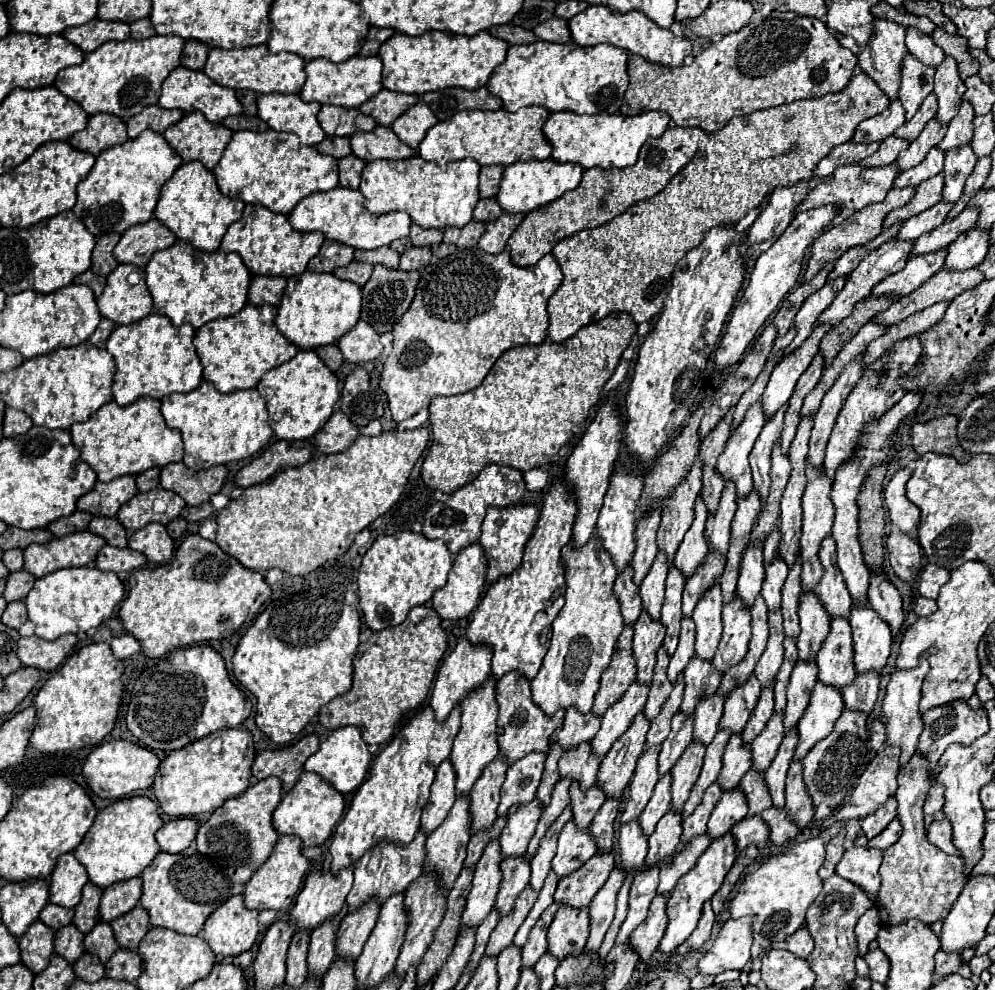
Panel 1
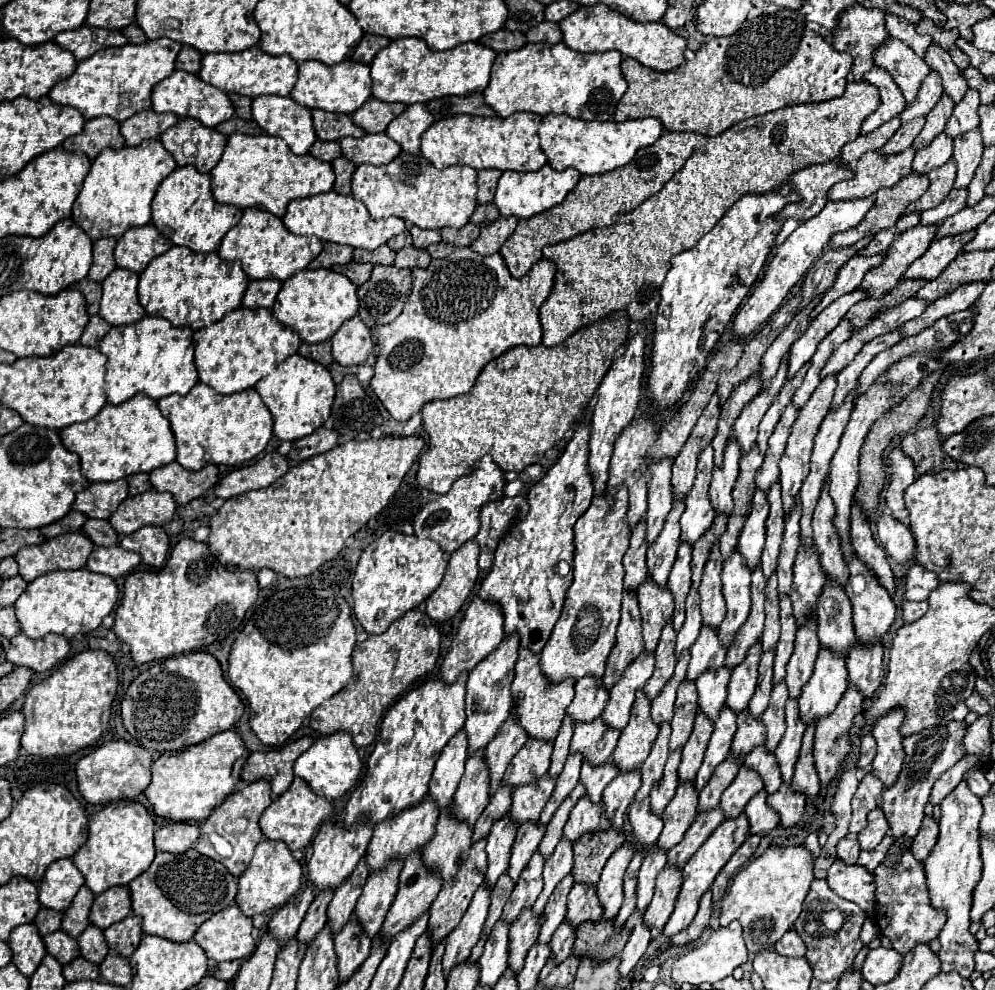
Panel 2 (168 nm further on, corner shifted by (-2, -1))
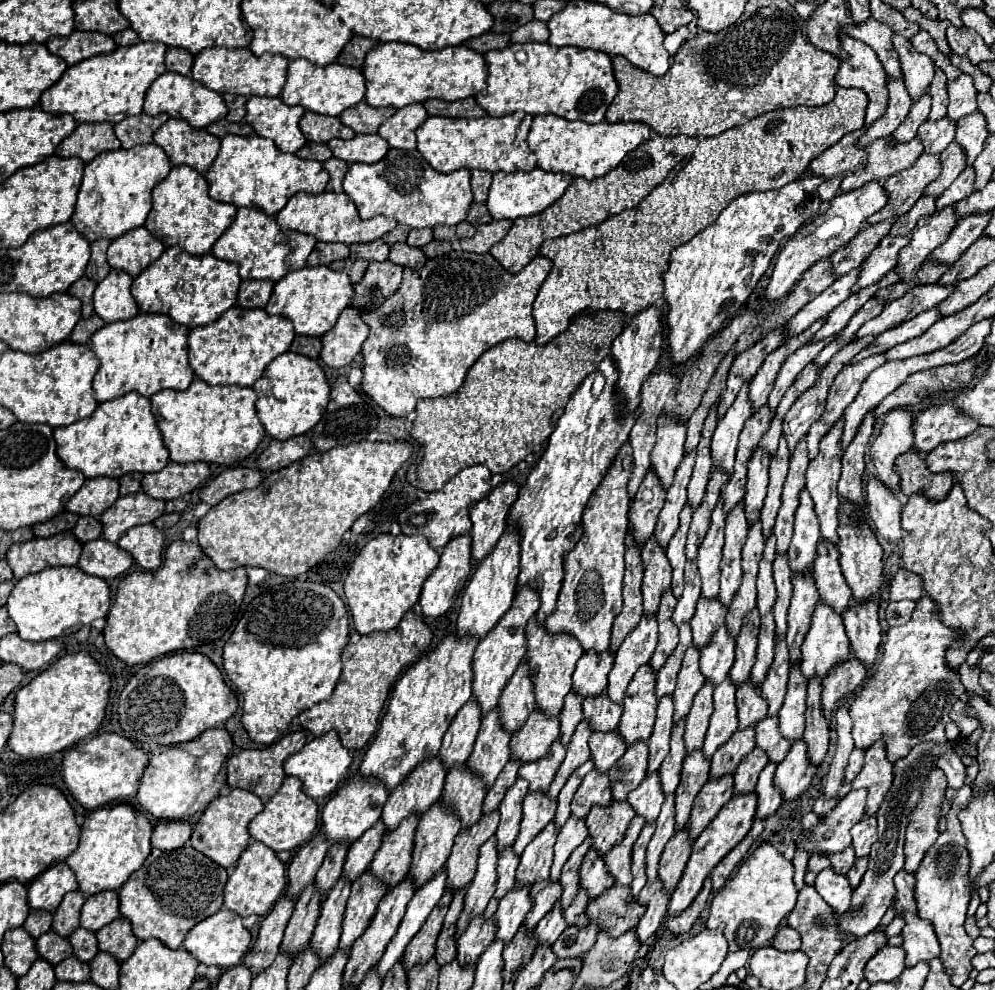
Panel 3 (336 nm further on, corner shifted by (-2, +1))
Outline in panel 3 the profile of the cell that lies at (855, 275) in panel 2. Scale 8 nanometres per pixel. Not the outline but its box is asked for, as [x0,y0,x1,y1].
[854,235,910,291]

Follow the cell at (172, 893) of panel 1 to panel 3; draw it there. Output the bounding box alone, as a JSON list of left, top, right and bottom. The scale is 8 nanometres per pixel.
[118,843,228,949]

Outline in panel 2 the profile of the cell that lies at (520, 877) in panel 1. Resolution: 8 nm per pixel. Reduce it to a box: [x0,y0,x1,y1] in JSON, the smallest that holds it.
[508,823,544,883]

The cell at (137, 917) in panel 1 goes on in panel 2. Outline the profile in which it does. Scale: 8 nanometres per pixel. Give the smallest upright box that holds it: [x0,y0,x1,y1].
[104,915,142,957]

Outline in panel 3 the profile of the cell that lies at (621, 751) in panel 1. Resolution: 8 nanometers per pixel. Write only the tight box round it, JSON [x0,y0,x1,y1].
[618,663,658,743]

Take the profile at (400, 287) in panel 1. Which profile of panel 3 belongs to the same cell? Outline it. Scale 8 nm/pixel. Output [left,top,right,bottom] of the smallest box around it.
[352,261,402,311]

